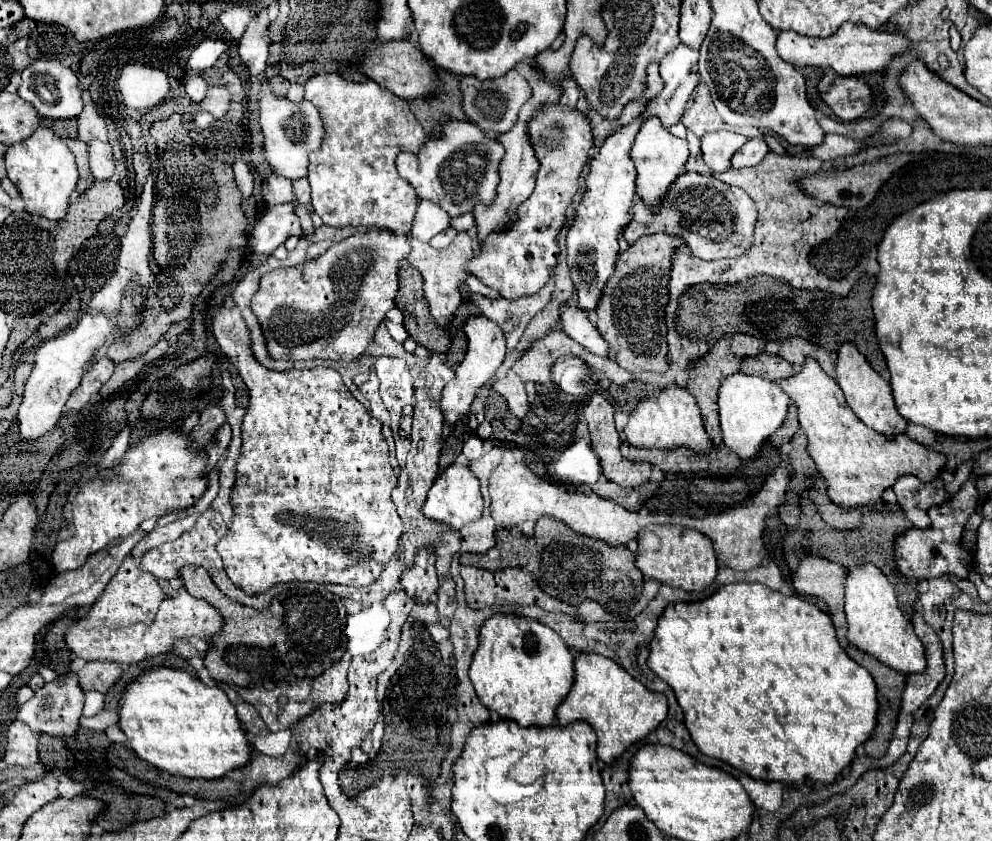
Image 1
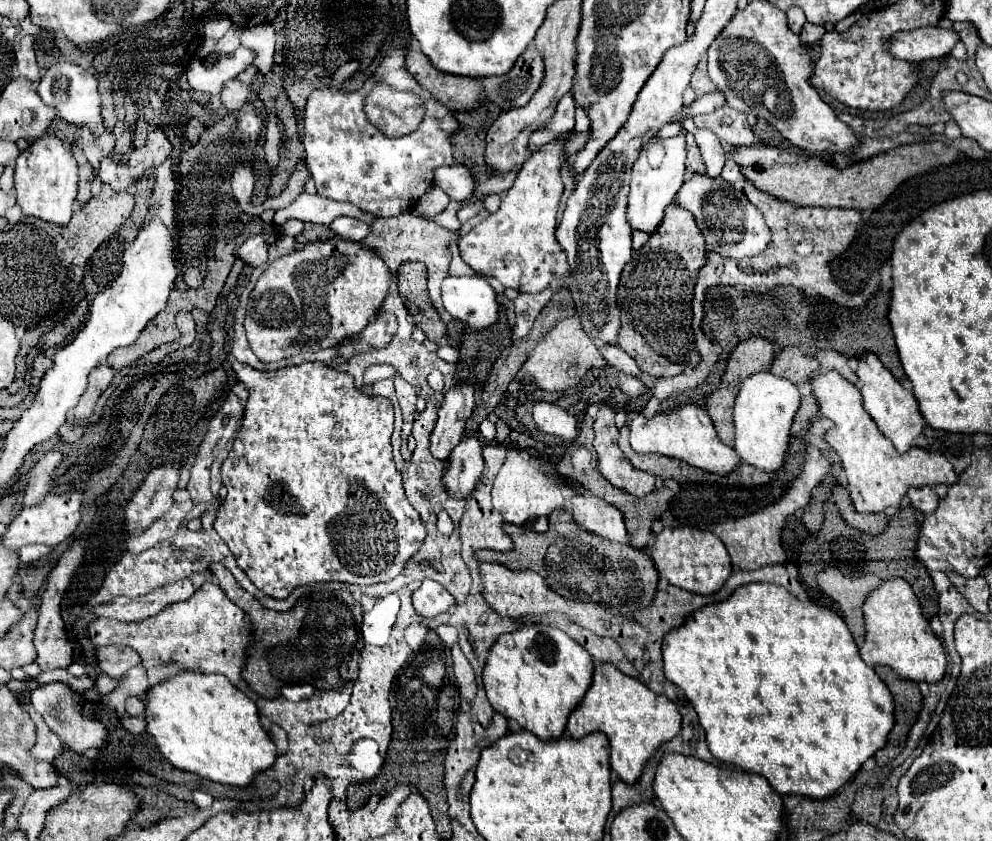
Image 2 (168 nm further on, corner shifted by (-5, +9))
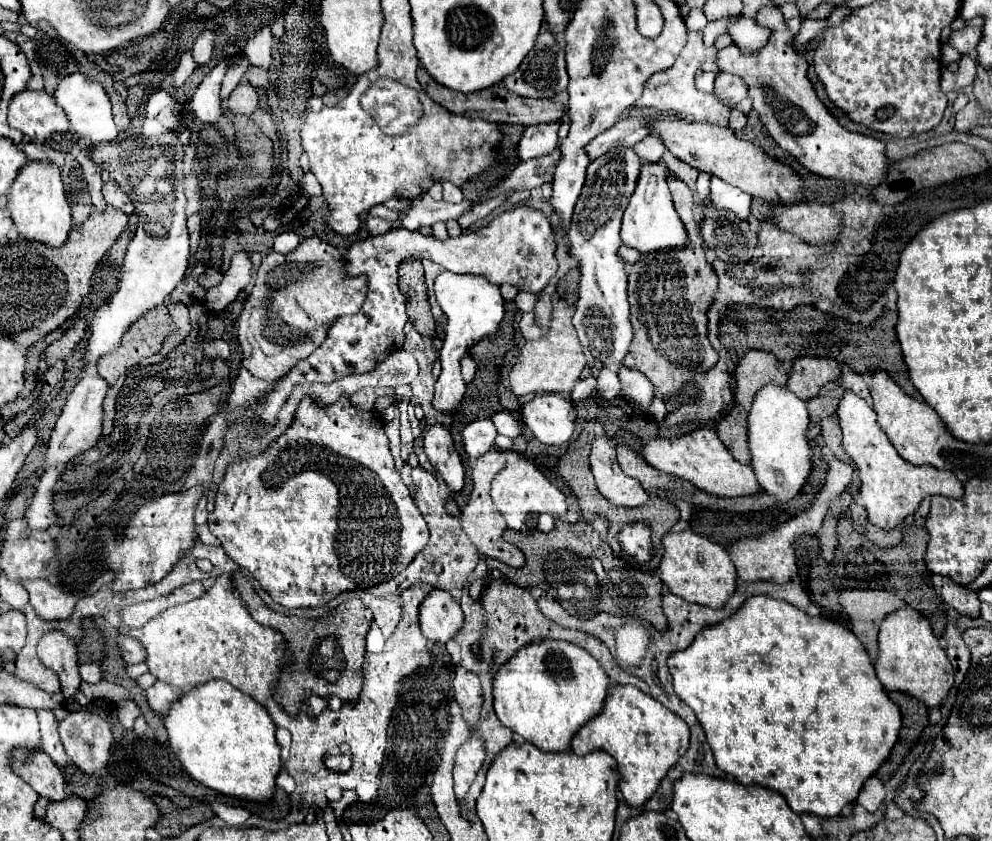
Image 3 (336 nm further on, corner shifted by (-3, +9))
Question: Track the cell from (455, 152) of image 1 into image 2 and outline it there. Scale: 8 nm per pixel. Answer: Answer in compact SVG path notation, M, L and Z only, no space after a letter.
M463 165L435 169L435 185L439 185L453 201L465 201L475 191L473 175Z

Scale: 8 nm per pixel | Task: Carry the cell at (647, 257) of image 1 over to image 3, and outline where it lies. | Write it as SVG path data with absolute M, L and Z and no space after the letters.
M675 175L669 177L669 189L675 211L689 233L689 245L685 245L685 249L665 249L661 253L641 255L641 259L629 267L627 293L631 305L633 341L623 361L627 367L639 369L663 397L685 387L693 375L709 371L719 359L707 339L705 317L717 289L717 273L705 261L703 241L693 219L695 201L691 189Z

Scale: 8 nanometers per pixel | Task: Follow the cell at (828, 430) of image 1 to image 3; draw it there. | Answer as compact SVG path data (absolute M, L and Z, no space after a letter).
M845 391L843 399L837 405L835 417L841 423L843 447L857 465L861 479L859 499L867 509L867 517L873 525L883 529L895 527L901 519L911 515L927 495L943 495L943 497L963 495L963 485L951 471L937 471L931 469L931 465L919 467L903 461L901 455L895 451L895 447L887 441L887 435L877 425L877 417L871 405L865 399L857 397L853 391Z

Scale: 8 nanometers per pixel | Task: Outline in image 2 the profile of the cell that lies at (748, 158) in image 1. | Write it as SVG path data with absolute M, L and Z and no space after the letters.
M727 161L727 163L725 163L725 167L723 167L723 173L721 173L721 177L723 177L723 181L735 183L735 181L739 181L743 175L739 173L739 165L735 165L733 161Z

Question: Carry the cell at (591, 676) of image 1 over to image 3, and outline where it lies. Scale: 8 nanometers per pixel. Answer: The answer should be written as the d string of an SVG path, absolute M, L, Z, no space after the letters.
M611 685L601 713L587 721L571 739L571 749L577 755L605 749L617 761L619 791L631 807L641 807L655 793L667 769L677 763L687 747L689 729L685 721L633 685Z

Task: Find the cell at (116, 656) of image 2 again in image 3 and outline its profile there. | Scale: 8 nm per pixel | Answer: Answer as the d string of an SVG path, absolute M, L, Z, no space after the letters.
M137 639L119 641L119 649L121 649L121 659L125 661L125 665L145 661L145 649L141 647L141 643Z

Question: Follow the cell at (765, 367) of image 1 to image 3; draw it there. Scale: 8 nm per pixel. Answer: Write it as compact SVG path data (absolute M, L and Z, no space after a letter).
M797 357L787 379L787 389L799 399L811 399L819 389L835 381L841 373L841 365L827 357Z

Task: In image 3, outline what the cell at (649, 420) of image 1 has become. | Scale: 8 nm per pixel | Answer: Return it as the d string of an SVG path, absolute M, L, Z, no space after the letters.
M699 427L677 439L649 439L643 445L641 455L655 469L691 481L695 487L713 495L737 497L759 491L759 483L755 479L753 469L735 461L735 457L725 449L713 427Z

